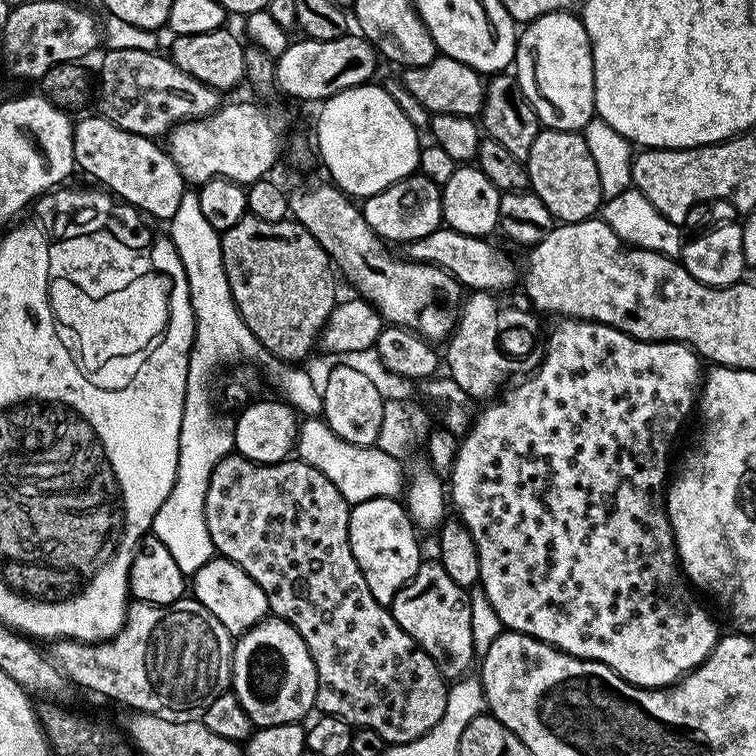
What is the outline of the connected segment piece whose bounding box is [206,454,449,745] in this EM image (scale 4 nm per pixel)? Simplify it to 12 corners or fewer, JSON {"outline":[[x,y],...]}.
{"outline":[[229,454],[213,549],[314,658],[316,708],[389,745],[449,685],[377,602],[348,500],[299,458]]}

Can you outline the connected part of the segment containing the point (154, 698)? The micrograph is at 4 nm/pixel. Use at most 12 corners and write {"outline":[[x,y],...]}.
{"outline":[[195,598],[132,602],[111,640],[57,640],[73,685],[187,722],[232,683]]}

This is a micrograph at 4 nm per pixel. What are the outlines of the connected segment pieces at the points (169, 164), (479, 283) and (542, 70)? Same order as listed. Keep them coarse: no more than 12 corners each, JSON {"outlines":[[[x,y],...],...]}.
{"outlines":[[[99,114],[73,128],[74,156],[149,217],[174,216],[186,181],[157,141]],[[441,226],[407,259],[468,290],[501,294],[518,264],[488,238]],[[561,10],[523,25],[514,75],[545,128],[596,116],[592,43]]]}

